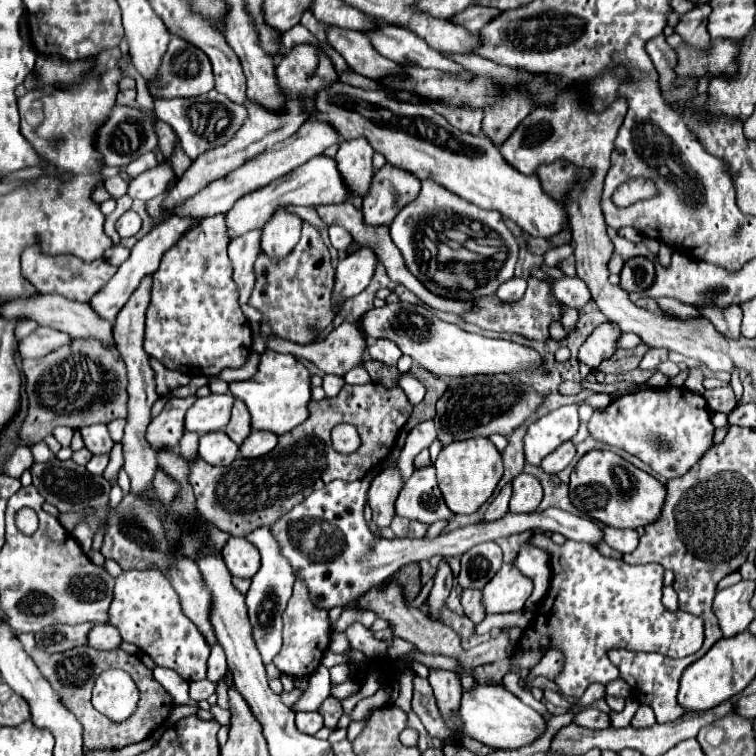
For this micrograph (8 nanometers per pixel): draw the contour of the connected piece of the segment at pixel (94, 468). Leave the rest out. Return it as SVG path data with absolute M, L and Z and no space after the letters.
M93 455L91 461L87 463L87 469L93 473L93 475L101 475L105 471L109 463L109 455Z

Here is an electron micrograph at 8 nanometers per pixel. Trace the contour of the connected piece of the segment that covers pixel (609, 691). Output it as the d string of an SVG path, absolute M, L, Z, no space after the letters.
M617 677L617 679L613 679L611 683L607 683L607 685L605 685L605 695L627 697L627 695L631 695L631 687L629 687L621 677Z

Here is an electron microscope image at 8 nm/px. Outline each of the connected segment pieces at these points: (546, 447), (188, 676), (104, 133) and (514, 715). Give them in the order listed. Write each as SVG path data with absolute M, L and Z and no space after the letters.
M565 405L529 425L523 437L525 461L539 465L543 457L553 453L561 443L569 441L579 429L579 405Z
M155 563L145 569L123 569L123 573L115 577L109 623L119 629L123 641L137 645L155 665L177 671L185 681L207 677L209 645L197 625L181 611L177 593L167 585L167 577L163 577Z
M117 105L109 117L109 121L99 129L97 135L97 149L103 153L105 165L117 165L127 167L131 161L141 157L143 153L155 151L159 145L157 137L157 117L153 111L145 111L141 107L129 107L129 105Z
M477 685L473 691L463 693L459 717L465 735L495 749L519 749L531 745L545 731L545 719L505 687Z

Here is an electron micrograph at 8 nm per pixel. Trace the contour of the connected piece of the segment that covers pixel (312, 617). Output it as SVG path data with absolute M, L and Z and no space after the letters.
M297 579L293 587L293 595L283 613L283 647L273 661L275 667L281 673L287 673L293 677L309 675L321 663L321 657L329 645L329 631L331 629L329 629L327 611L315 609L311 601L307 601L307 587L301 579Z

